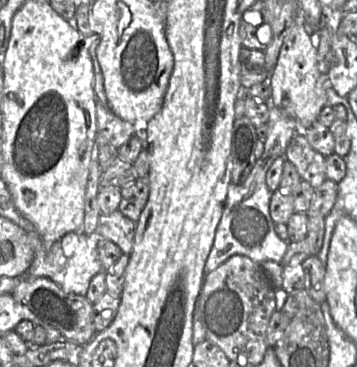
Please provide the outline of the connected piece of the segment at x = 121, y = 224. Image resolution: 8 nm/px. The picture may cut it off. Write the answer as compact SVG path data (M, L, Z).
M118 209L109 215L101 215L95 235L118 245L123 254L130 255L133 249L136 222L125 217Z

